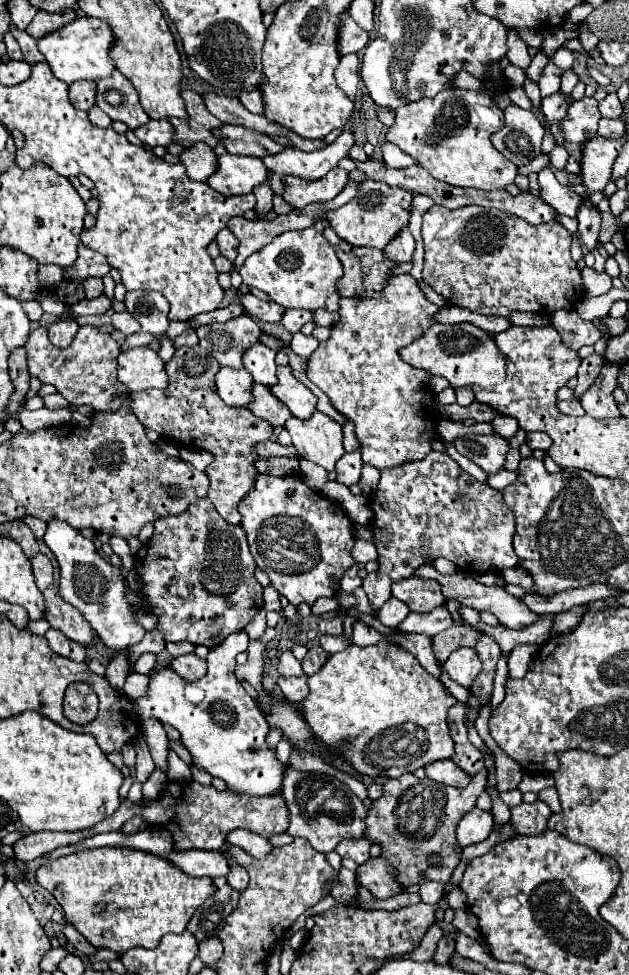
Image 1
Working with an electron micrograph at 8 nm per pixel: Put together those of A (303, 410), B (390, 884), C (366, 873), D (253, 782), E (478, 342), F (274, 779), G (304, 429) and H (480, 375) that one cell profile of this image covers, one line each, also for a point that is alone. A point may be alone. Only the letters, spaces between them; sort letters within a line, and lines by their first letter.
A
B C
D F
E H
G

